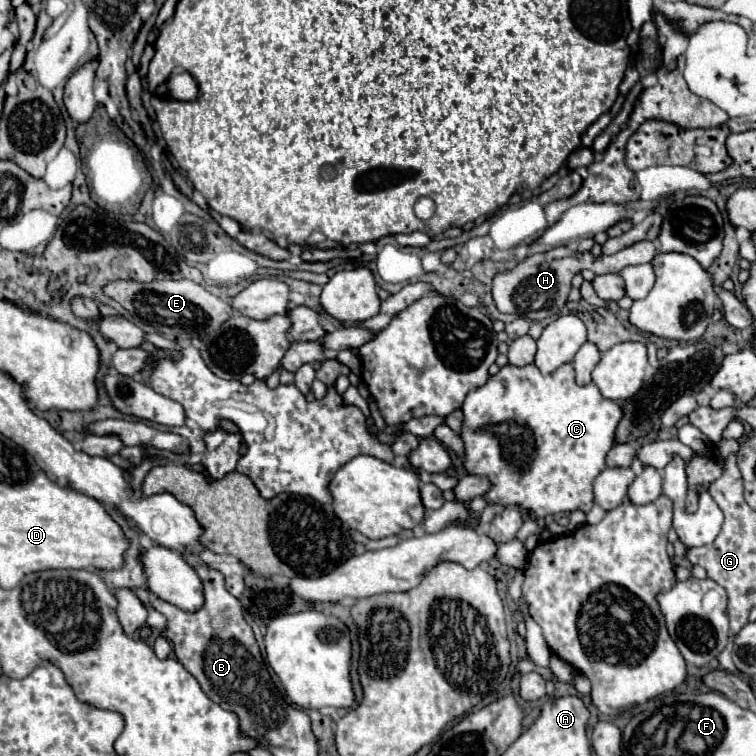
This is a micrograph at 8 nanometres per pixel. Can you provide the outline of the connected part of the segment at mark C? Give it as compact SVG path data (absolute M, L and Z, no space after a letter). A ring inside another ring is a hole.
M526 364L526 366L502 366L500 372L496 376L490 376L488 382L476 390L472 390L464 404L462 404L462 410L464 410L464 422L462 422L462 432L460 432L460 438L464 442L464 456L462 456L462 464L464 464L464 470L468 474L476 474L476 476L486 476L490 480L490 490L484 494L484 500L488 504L500 504L500 506L520 506L524 510L532 510L538 518L544 518L548 514L560 514L560 512L574 512L574 510L582 510L582 512L588 512L594 504L594 496L592 496L592 482L594 478L606 468L604 464L604 454L608 454L608 450L614 446L614 432L616 432L616 426L620 422L620 418L624 416L624 410L620 404L612 402L612 400L606 400L602 398L600 390L594 386L594 384L588 384L588 386L578 386L574 382L574 370L572 370L572 364L562 364L558 370L554 370L552 374L548 376L542 376L540 370L534 366L534 364Z

